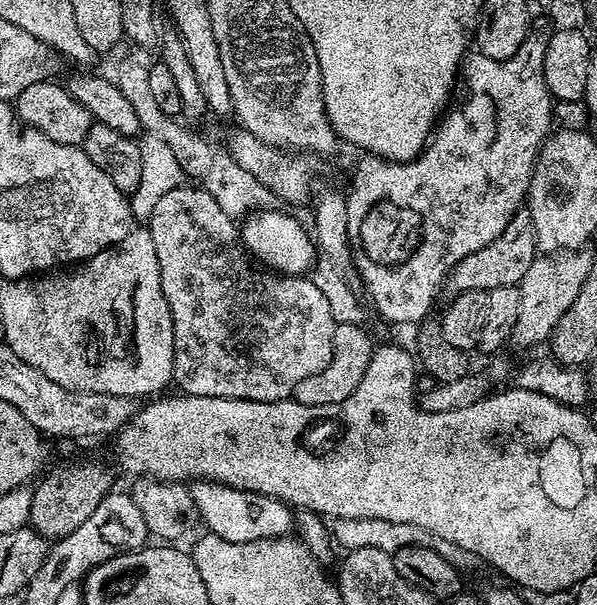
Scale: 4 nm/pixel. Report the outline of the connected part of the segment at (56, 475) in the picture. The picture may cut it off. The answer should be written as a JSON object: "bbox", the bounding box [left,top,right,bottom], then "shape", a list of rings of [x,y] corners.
{"bbox":[29,462,112,540],"shape":[[[75,462],[72,466],[49,470],[38,479],[39,487],[34,487],[31,493],[29,526],[48,540],[58,540],[69,536],[73,528],[80,526],[97,509],[97,504],[101,504],[101,500],[112,489],[111,478],[95,462],[87,462],[84,466]]]}

